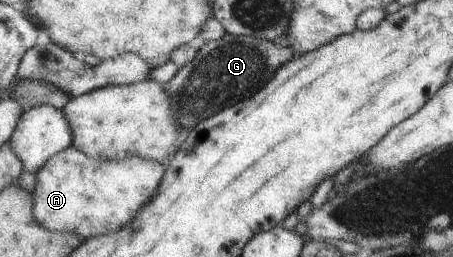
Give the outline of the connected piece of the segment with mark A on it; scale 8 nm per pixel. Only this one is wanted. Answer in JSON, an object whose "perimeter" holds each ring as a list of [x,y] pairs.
{"perimeter":[[[69,146],[51,155],[36,171],[35,185],[30,193],[31,215],[35,223],[47,231],[73,233],[84,240],[97,235],[107,235],[129,223],[139,213],[139,209],[147,203],[147,199],[155,195],[155,189],[159,187],[163,173],[164,166],[157,161],[135,156],[117,161],[93,159],[83,155],[75,147]]]}

